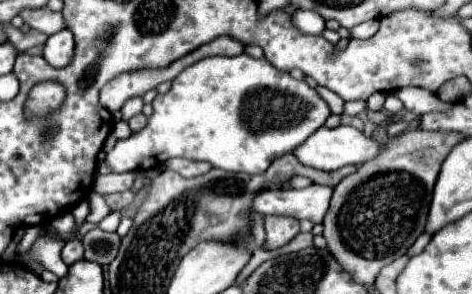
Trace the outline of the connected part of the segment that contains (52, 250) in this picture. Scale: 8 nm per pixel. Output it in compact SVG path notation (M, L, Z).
M40 236L36 240L36 244L28 250L30 256L34 256L38 262L42 262L50 272L54 272L58 278L64 278L68 274L68 266L62 262L60 258L60 250L62 250L64 242L58 240L48 240L44 236Z

